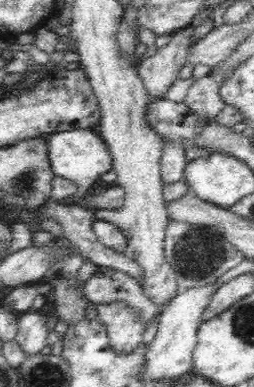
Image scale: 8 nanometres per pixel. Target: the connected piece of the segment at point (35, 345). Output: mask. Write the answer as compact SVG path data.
M49 310L25 311L16 319L18 333L16 341L27 353L37 354L48 345L47 333L55 323Z

